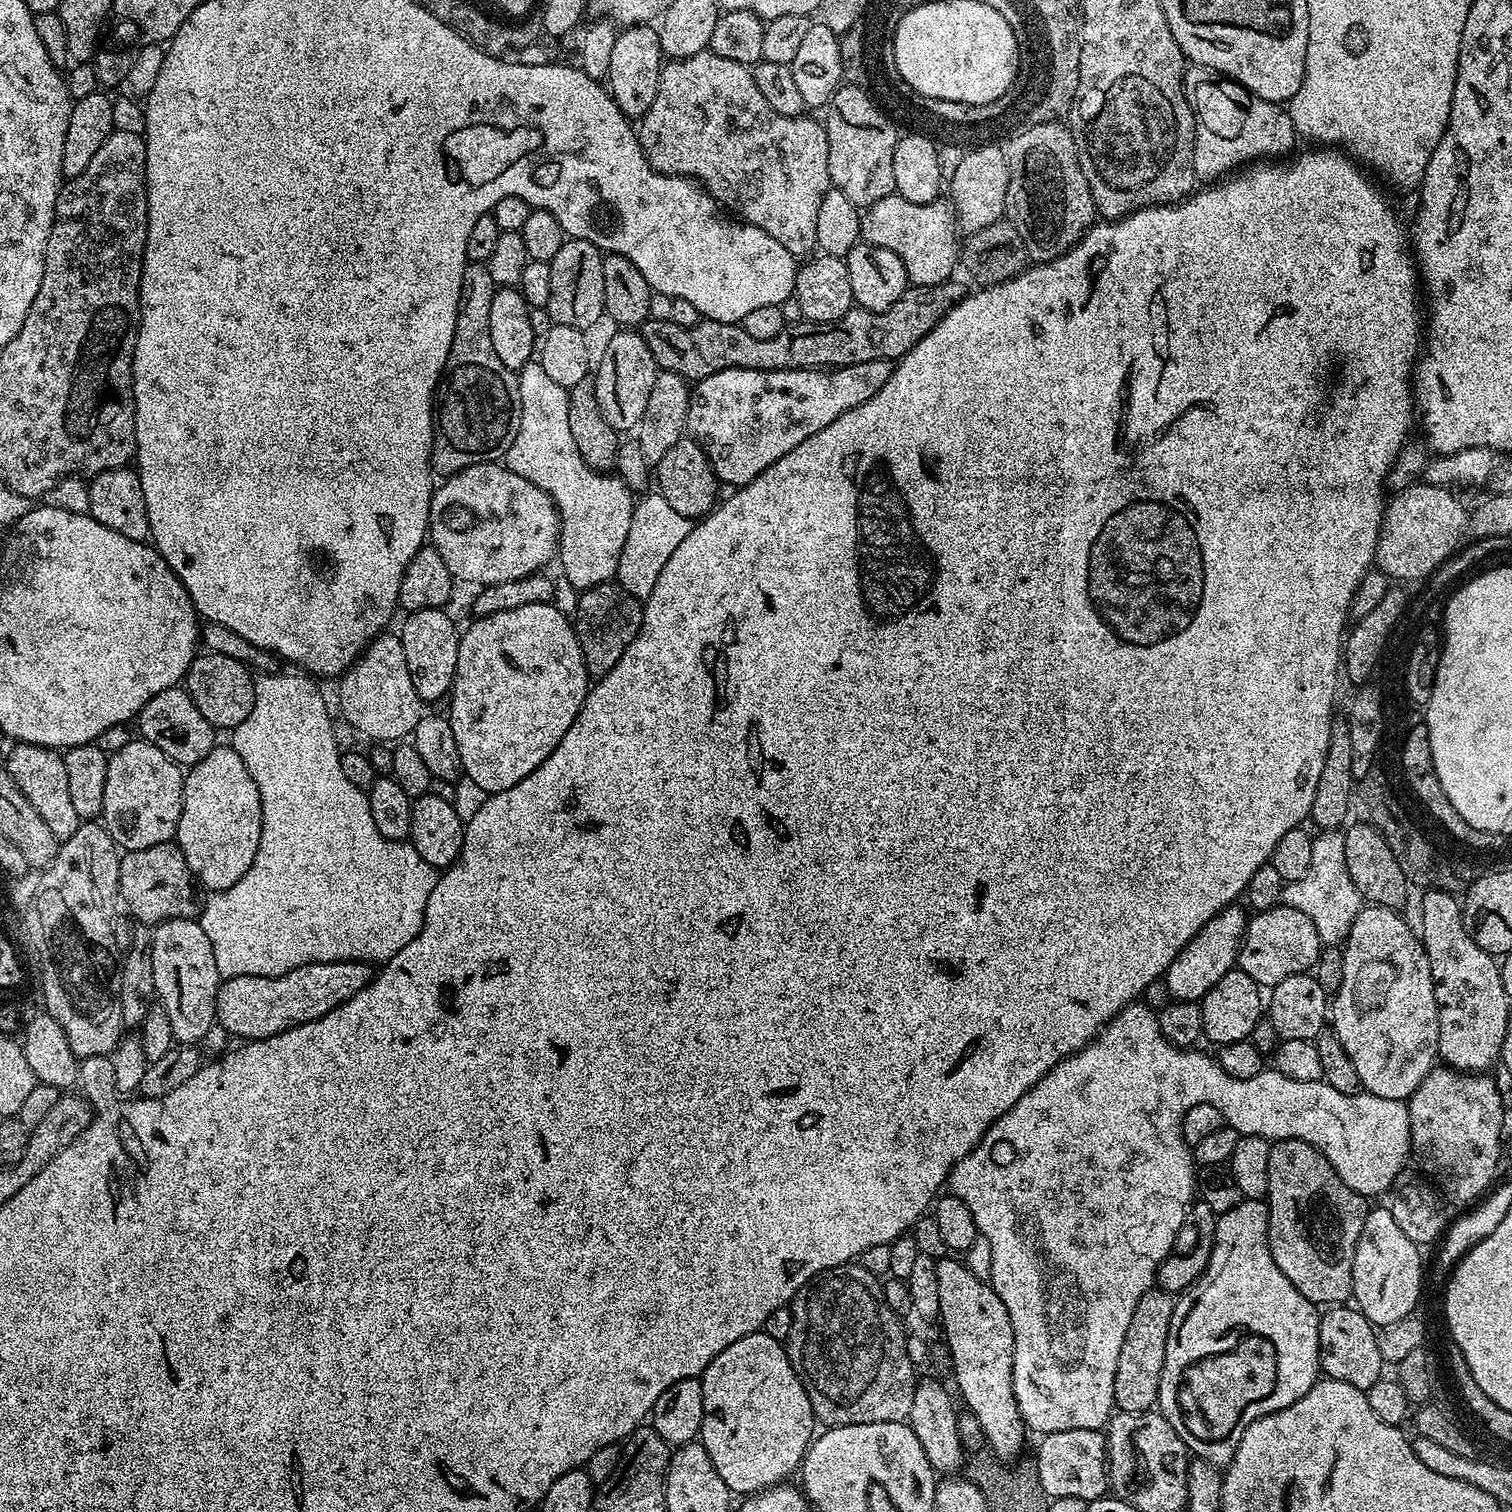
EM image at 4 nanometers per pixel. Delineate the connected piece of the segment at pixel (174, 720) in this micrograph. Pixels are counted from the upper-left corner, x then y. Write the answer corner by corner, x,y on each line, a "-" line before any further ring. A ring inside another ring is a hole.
180,686
154,694
154,698
150,698
150,702
146,702
146,706
140,712
139,724
139,735
158,746
162,754
166,754
175,764
181,766
202,762
202,758
206,758
206,754
210,754
218,744
217,729
213,728
210,722
206,722
206,718
202,718
202,710
194,706
194,698
190,698
187,690

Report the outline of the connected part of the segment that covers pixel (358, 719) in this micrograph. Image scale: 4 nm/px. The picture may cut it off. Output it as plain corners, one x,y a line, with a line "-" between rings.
381,633
339,679
338,704
345,720
374,742
407,739
424,715
424,702
414,690
399,635

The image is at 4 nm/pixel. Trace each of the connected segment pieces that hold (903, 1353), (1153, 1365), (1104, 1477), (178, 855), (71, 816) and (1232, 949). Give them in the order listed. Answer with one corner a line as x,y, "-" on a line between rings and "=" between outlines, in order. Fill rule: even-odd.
849,1262
842,1266
828,1268
819,1272
812,1280
808,1280
796,1291
796,1297
790,1302
792,1310
792,1325
786,1341
788,1360
794,1366
806,1394
810,1398
812,1412
821,1425
837,1428
847,1424
865,1424
866,1422
898,1422
907,1421
910,1414
910,1402
914,1402
914,1390
918,1383
914,1363
908,1353
909,1341
904,1338
904,1328
901,1317
892,1312
890,1306
884,1301
884,1290
881,1281
869,1270
864,1269
859,1262
=
1155,1286
1138,1298
1138,1306
1134,1306
1134,1318
1130,1318
1130,1326
1126,1329
1126,1338
1122,1338
1118,1370
1114,1374
1114,1398
1119,1411
1146,1412
1157,1407
1162,1366
1166,1362
1166,1338
1175,1305
1173,1293
1163,1292
=
1101,1429
1058,1430
1041,1435
1039,1440
1034,1457
1038,1464
1038,1479
1049,1498
1082,1498
1091,1502
1109,1491
1108,1442
=
169,842
150,846
146,850
134,850
124,852
120,858
120,900
133,912
135,918
141,924
155,926
164,920
173,920
176,916
191,913
192,908
192,884
194,877
186,858
182,854
179,844
=
17,743
13,748
16,749
9,754
6,767
10,778
14,778
18,786
23,803
42,814
42,822
46,822
46,826
50,826
56,836
63,838
74,834
82,821
70,802
63,755
57,749
37,744
=
1240,906
1223,908
1170,962
1162,979
1166,982
1173,1000
1191,1000
1199,1002
1227,972
1237,967
1240,958
1240,943
1244,941
1244,929
1248,927
1249,917
1244,916
1245,909

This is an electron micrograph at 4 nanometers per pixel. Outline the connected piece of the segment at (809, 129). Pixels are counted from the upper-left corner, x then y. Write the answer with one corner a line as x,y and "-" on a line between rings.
705,50
690,58
669,59
661,67
658,94
654,94
654,103
651,104
650,110
646,110
646,114
639,117
638,135
649,164
654,165
659,172
664,172
668,176
687,176
699,182
704,191
712,195
716,199
716,203
731,213
733,217
743,220
746,224
753,224
766,230
766,234
770,234
770,238
775,238
777,242
782,242
782,246
786,246
786,250
790,250
792,256
804,258
816,248
818,209
822,206
822,198
826,198
828,189
832,187
828,129
821,121
819,124
818,121
811,120
810,116
808,114
803,116
778,114
778,110
773,110
770,107
770,102
766,102
766,98
762,98
762,90
758,90
752,77
752,68
749,65
730,62
730,58
720,58
718,54

